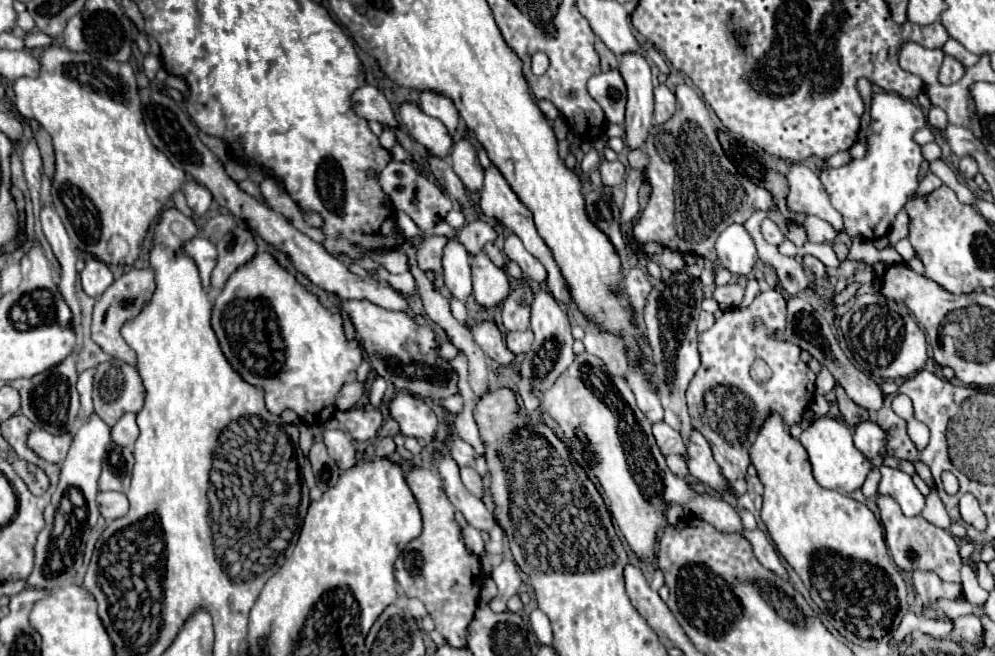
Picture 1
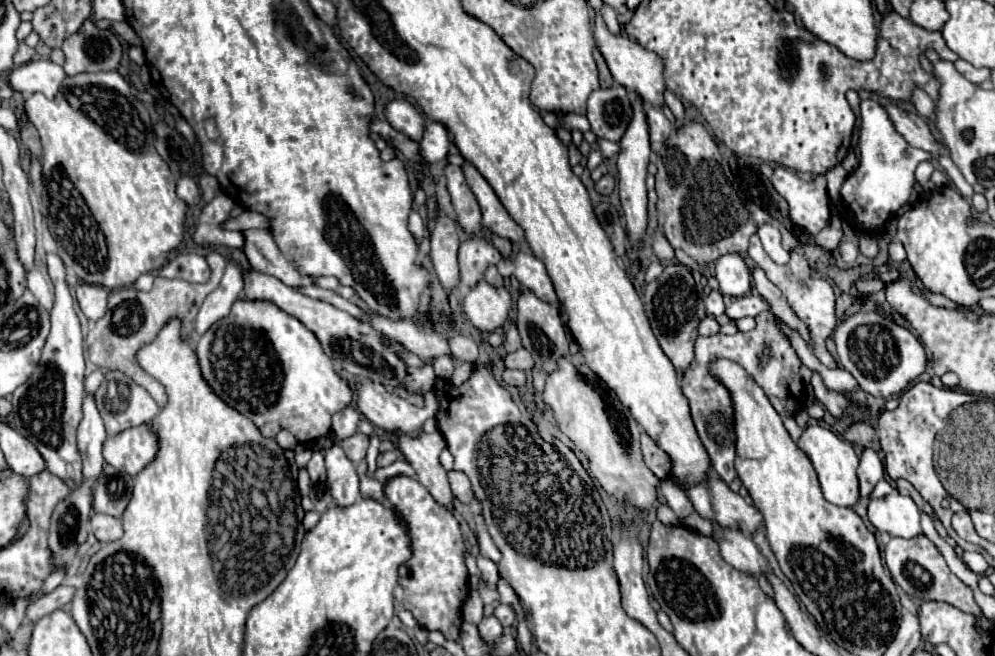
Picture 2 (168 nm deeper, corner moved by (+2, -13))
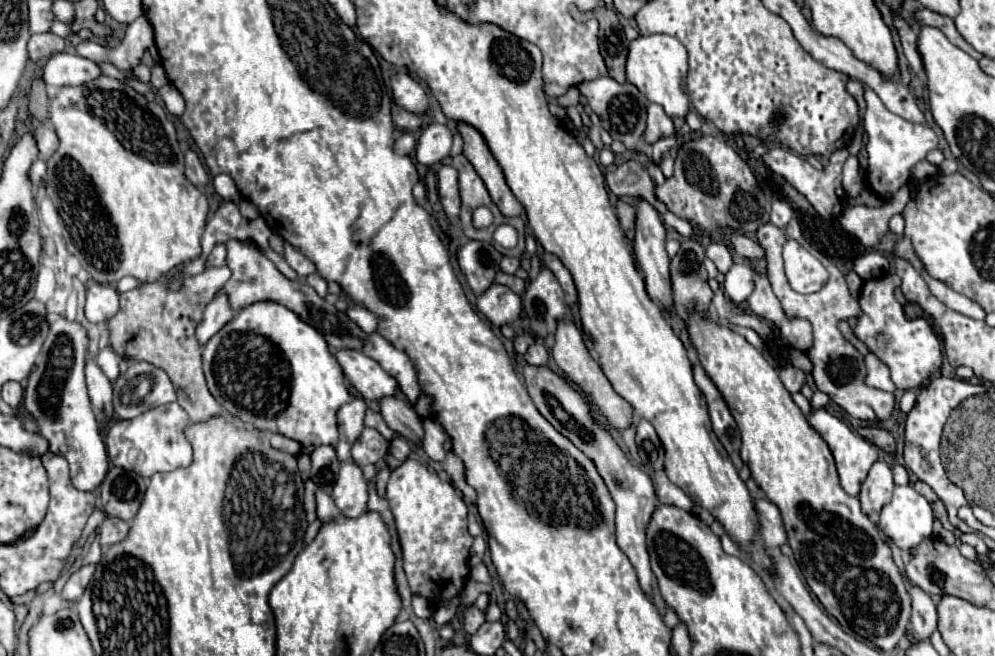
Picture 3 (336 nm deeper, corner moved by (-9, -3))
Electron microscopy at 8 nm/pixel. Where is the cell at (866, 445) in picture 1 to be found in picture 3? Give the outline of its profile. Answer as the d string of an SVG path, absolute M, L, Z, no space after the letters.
M877 461L861 485L861 495L859 495L861 511L867 517L877 517L879 511L889 503L893 487L895 483L893 483L891 467L883 461Z

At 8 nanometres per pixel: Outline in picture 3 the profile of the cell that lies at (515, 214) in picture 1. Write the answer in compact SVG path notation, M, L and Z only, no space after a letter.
M461 121L457 125L457 131L461 133L461 137L465 141L463 155L471 161L471 165L475 167L479 177L485 181L493 203L499 207L499 211L505 217L519 217L523 213L523 205L511 193L511 189L505 181L503 169L497 163L497 159L493 157L493 153L489 151L483 135L473 125L461 123Z

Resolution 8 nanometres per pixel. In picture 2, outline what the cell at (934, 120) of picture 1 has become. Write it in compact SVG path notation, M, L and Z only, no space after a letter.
M916 89L916 91L914 91L912 103L914 103L918 115L922 115L922 117L926 117L926 119L934 119L934 101L932 101L922 89Z

